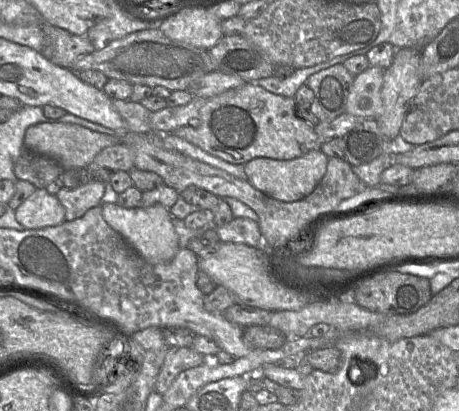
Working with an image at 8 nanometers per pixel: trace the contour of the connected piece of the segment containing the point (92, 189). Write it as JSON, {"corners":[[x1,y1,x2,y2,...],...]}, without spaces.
{"corners":[[94,180,76,189,63,187,56,197,65,209,65,221,78,219,89,209,99,206,104,192,105,185]]}

